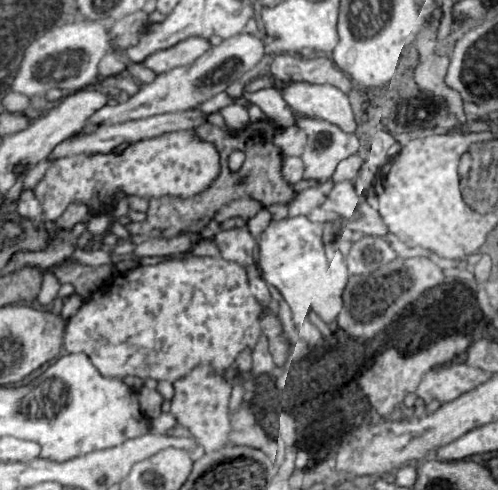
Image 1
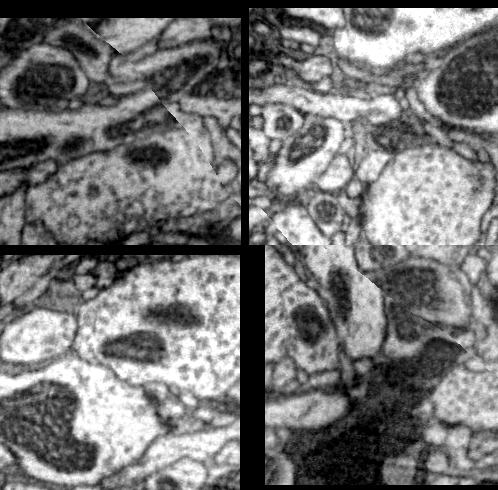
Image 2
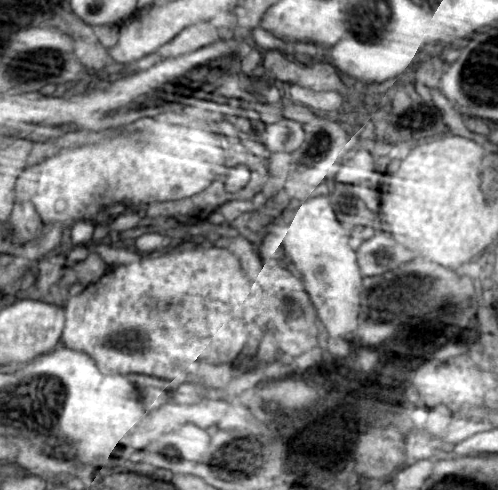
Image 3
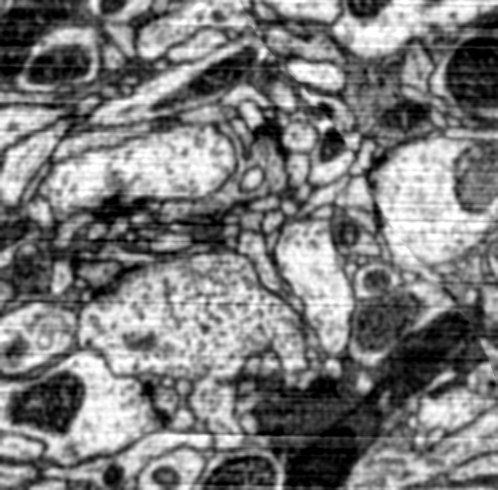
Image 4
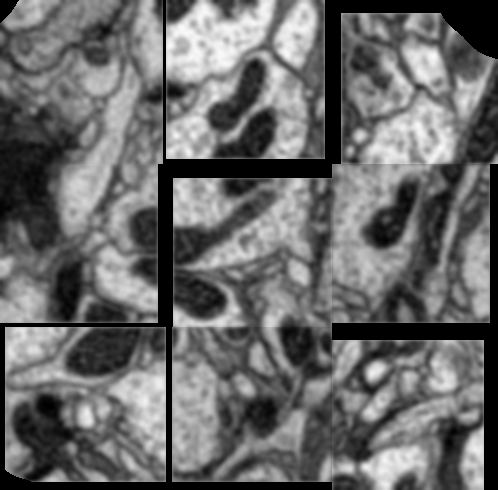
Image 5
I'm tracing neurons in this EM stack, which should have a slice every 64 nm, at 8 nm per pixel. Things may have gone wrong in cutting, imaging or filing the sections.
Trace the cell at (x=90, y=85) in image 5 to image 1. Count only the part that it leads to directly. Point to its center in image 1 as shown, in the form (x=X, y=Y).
(x=164, y=474)

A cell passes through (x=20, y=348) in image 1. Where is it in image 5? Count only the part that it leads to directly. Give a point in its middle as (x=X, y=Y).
(x=297, y=32)

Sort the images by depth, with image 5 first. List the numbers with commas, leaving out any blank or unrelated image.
5, 2, 3, 4, 1

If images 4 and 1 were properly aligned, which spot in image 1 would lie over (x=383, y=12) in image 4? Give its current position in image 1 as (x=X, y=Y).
(x=386, y=39)

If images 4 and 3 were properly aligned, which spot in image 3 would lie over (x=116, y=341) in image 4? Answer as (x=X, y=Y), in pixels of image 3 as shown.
(x=101, y=341)

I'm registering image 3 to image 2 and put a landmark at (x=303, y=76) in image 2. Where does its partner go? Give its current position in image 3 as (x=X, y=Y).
(x=307, y=91)

